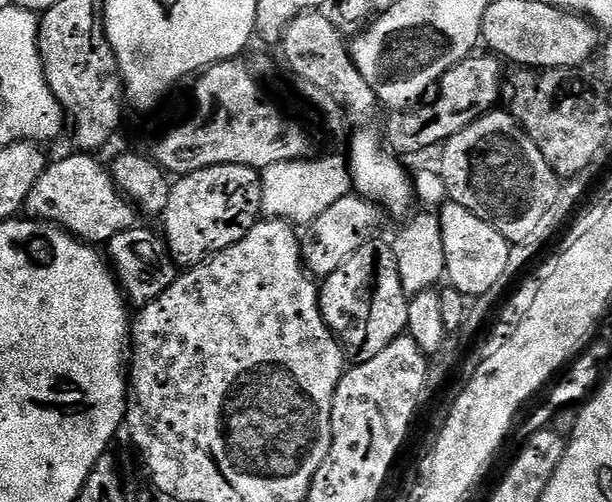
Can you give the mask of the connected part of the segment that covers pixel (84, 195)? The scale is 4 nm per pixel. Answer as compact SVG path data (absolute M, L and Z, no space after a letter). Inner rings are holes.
M79 154L49 164L30 193L26 211L29 216L63 227L69 235L89 245L106 245L110 237L137 226L138 211L117 187L111 170L105 164L103 167L95 154Z

